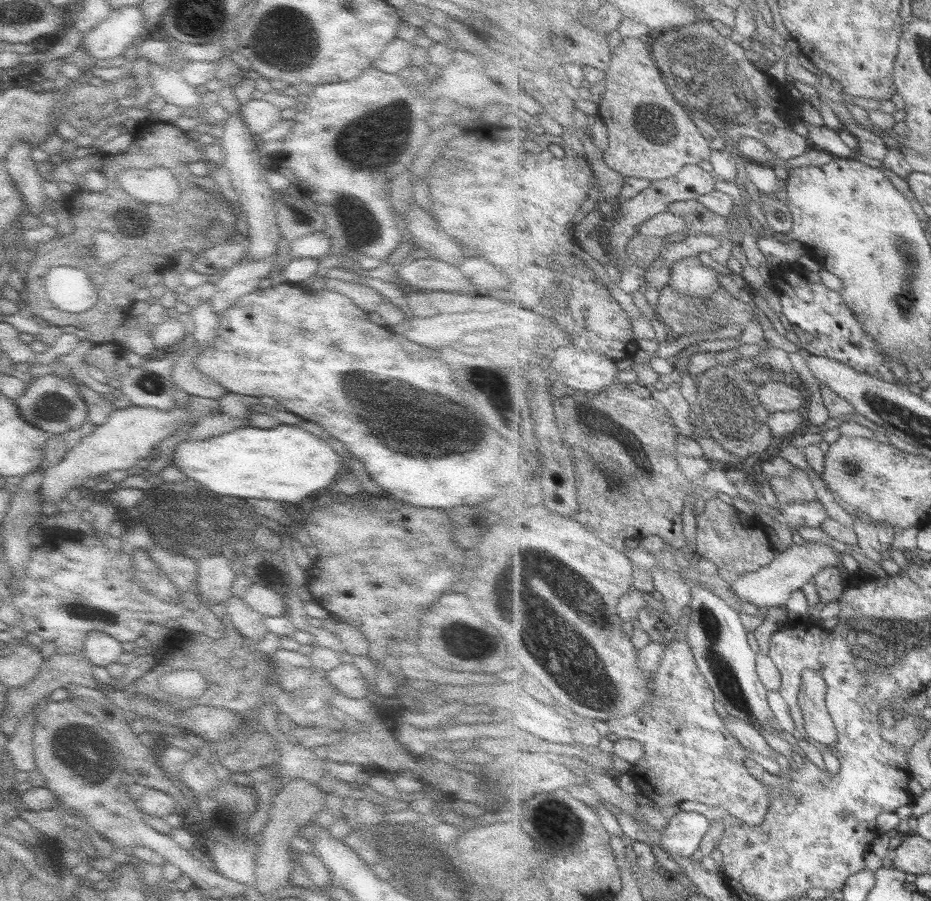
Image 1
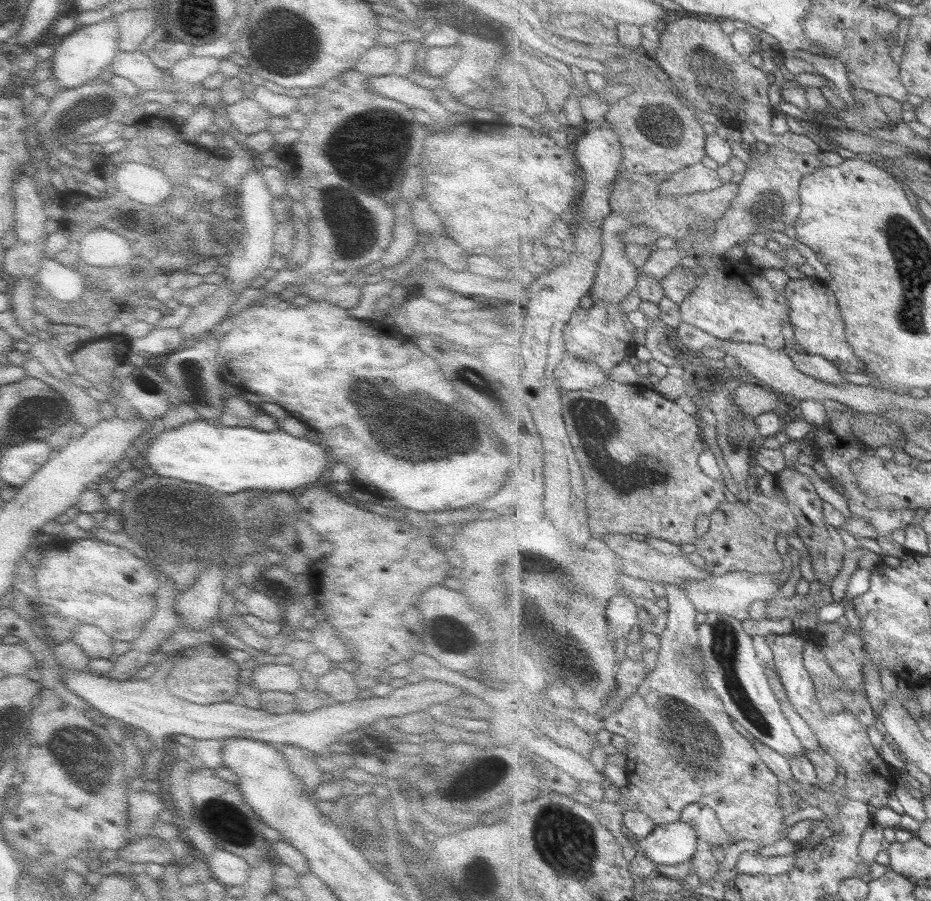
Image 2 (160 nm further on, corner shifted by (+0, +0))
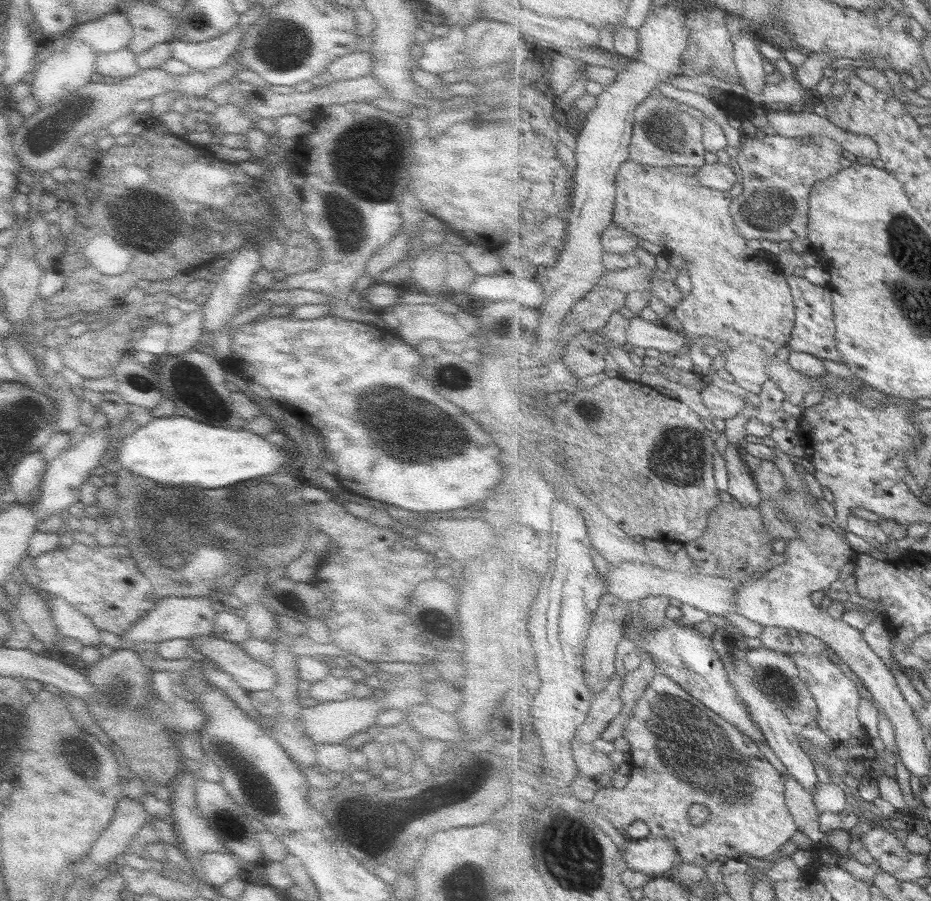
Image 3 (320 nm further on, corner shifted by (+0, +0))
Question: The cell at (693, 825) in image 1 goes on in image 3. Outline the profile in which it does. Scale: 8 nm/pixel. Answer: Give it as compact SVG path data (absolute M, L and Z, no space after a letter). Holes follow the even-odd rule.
M668 838L627 840L621 851L628 869L655 877L669 875L680 859L676 846Z

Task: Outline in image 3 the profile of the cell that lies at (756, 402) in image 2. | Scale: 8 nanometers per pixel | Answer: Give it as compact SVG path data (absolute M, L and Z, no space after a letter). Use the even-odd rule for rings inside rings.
M712 382L701 393L702 401L717 423L732 419L747 406L745 398L725 391L719 382Z

